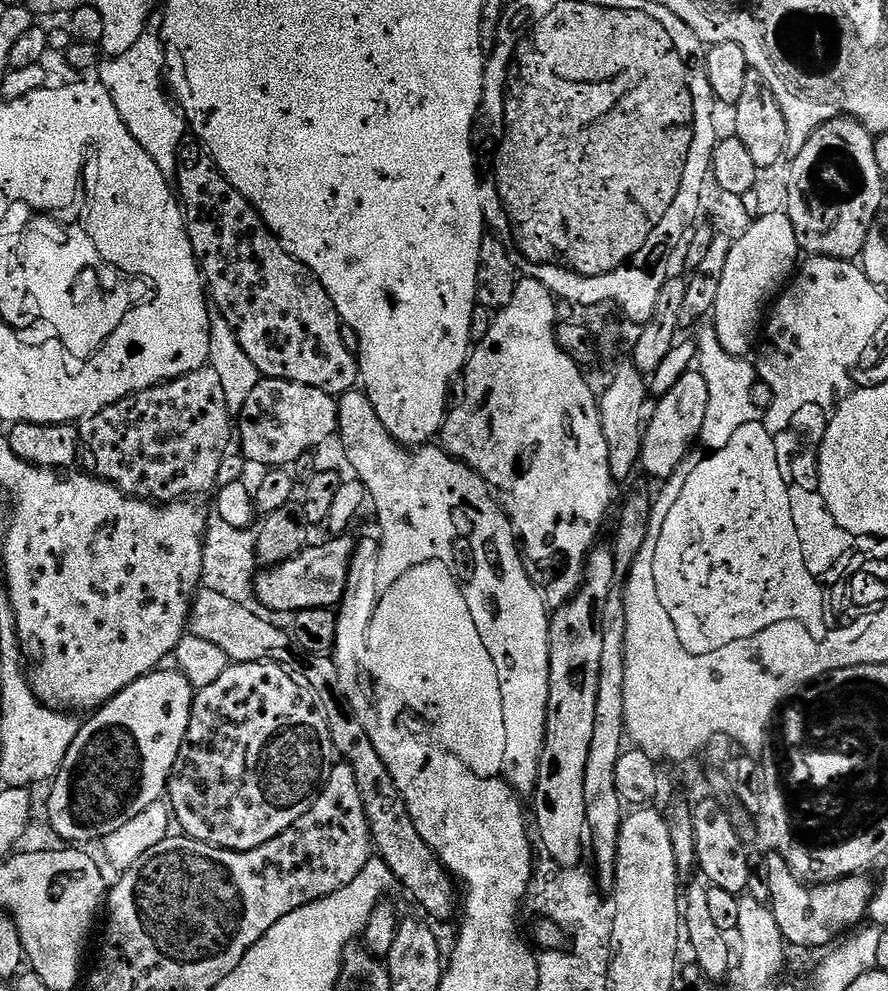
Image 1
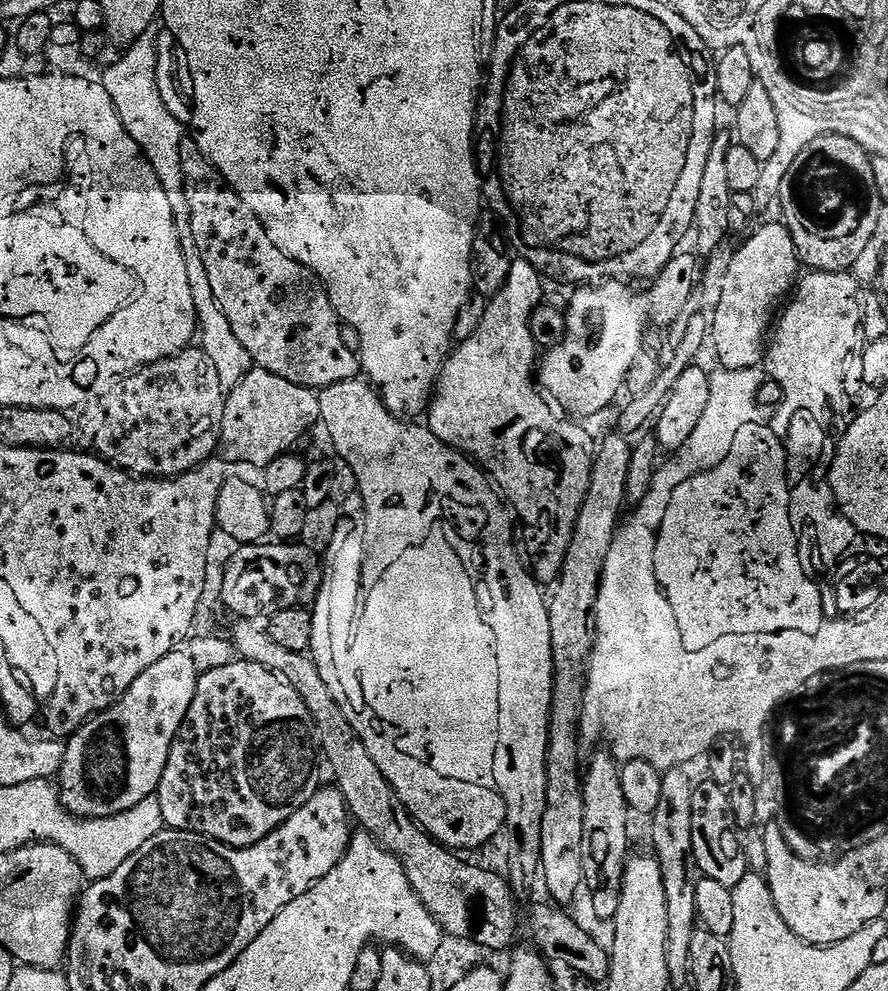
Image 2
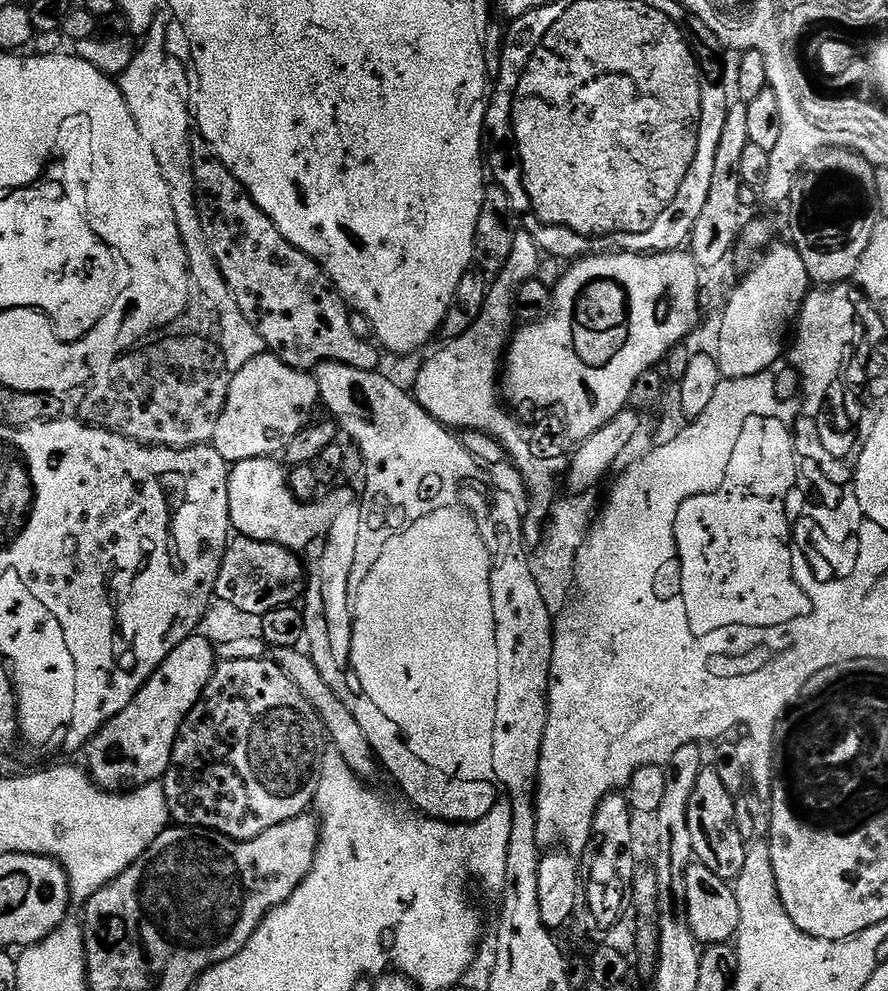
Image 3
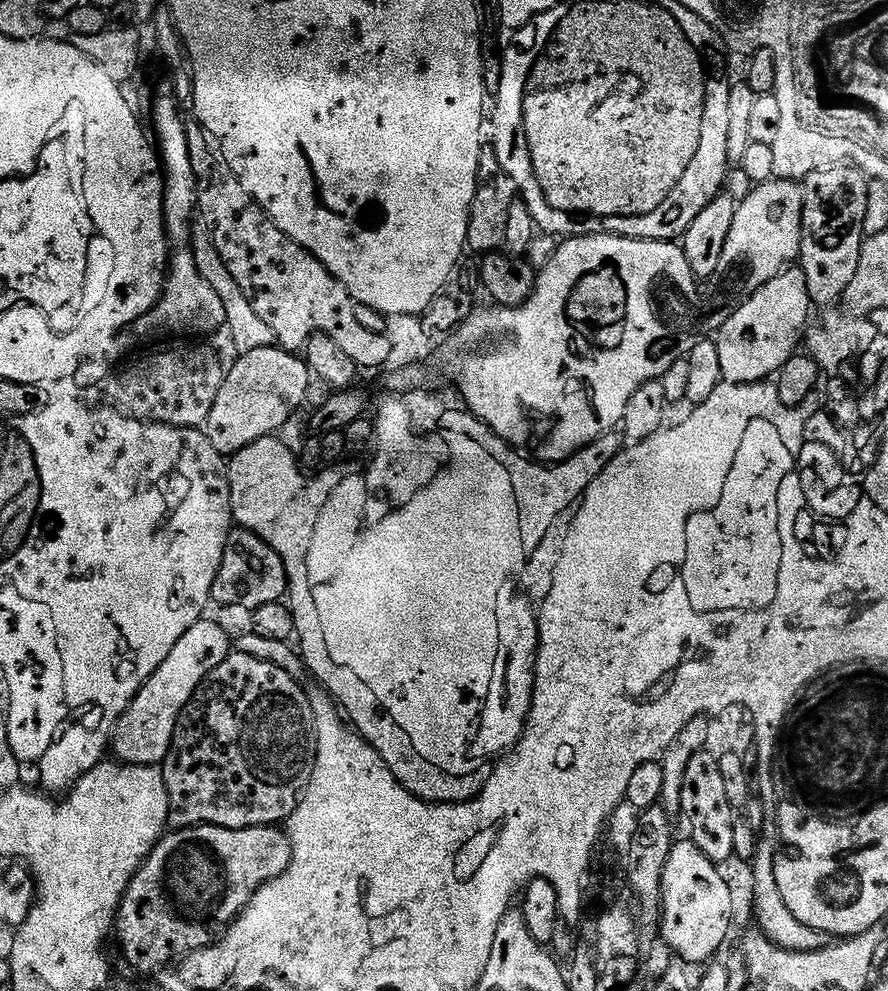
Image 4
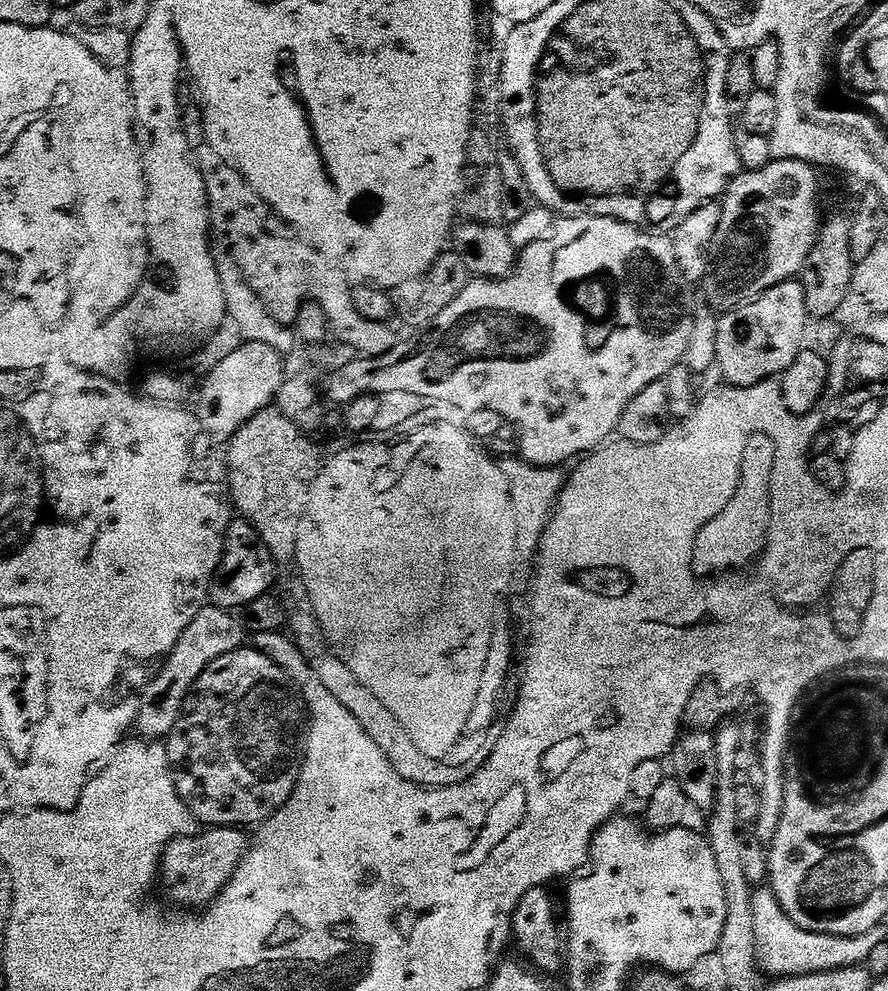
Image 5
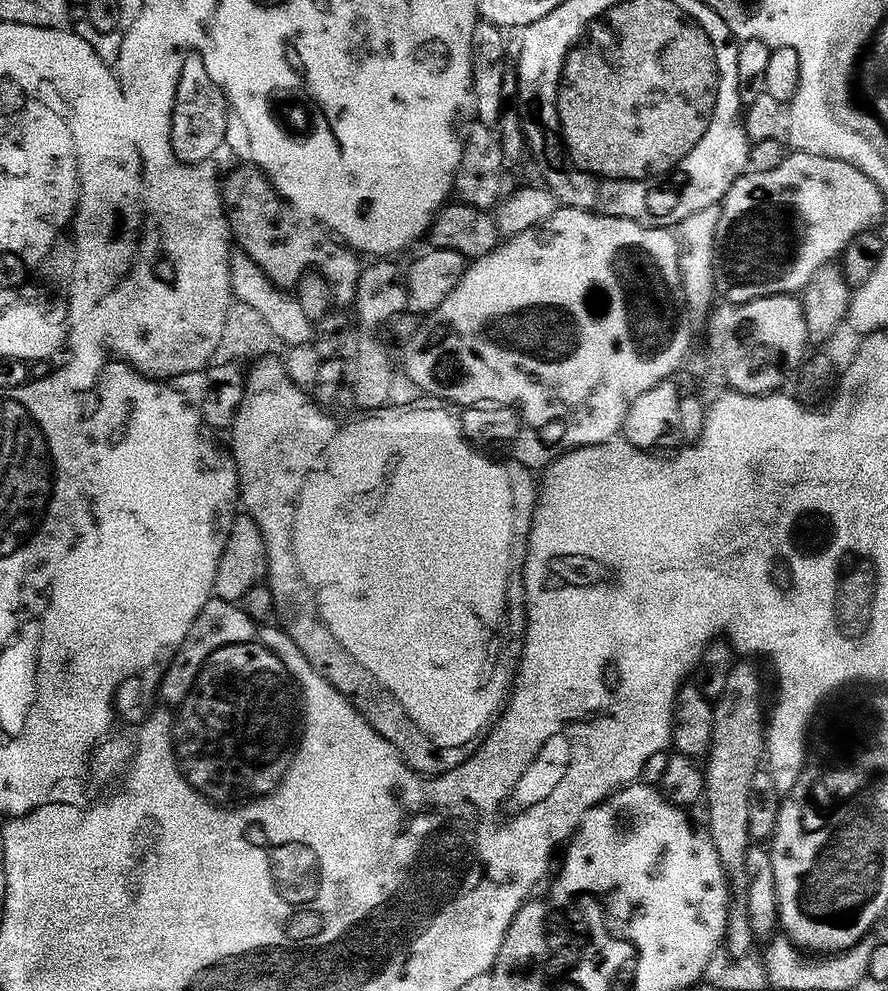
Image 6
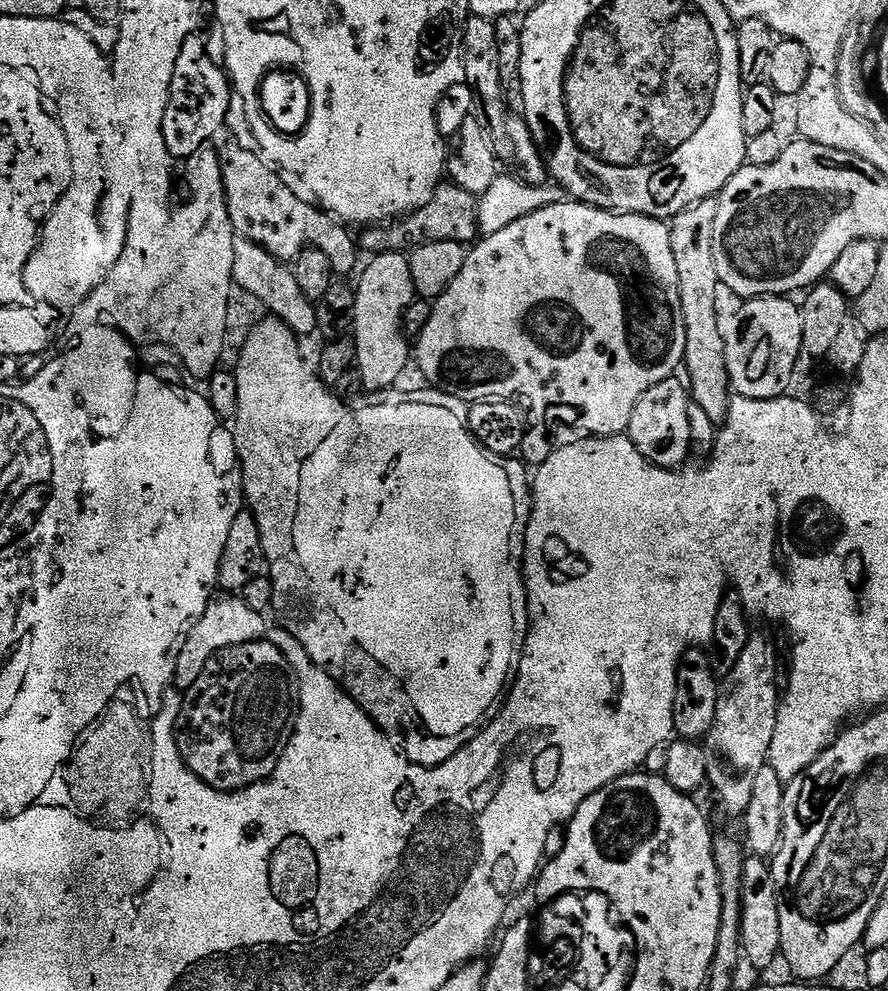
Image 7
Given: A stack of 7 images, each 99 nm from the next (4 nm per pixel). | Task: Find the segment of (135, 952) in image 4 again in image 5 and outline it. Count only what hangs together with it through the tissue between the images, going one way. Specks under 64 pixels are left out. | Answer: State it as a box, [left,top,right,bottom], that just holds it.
[158,826,250,910]

